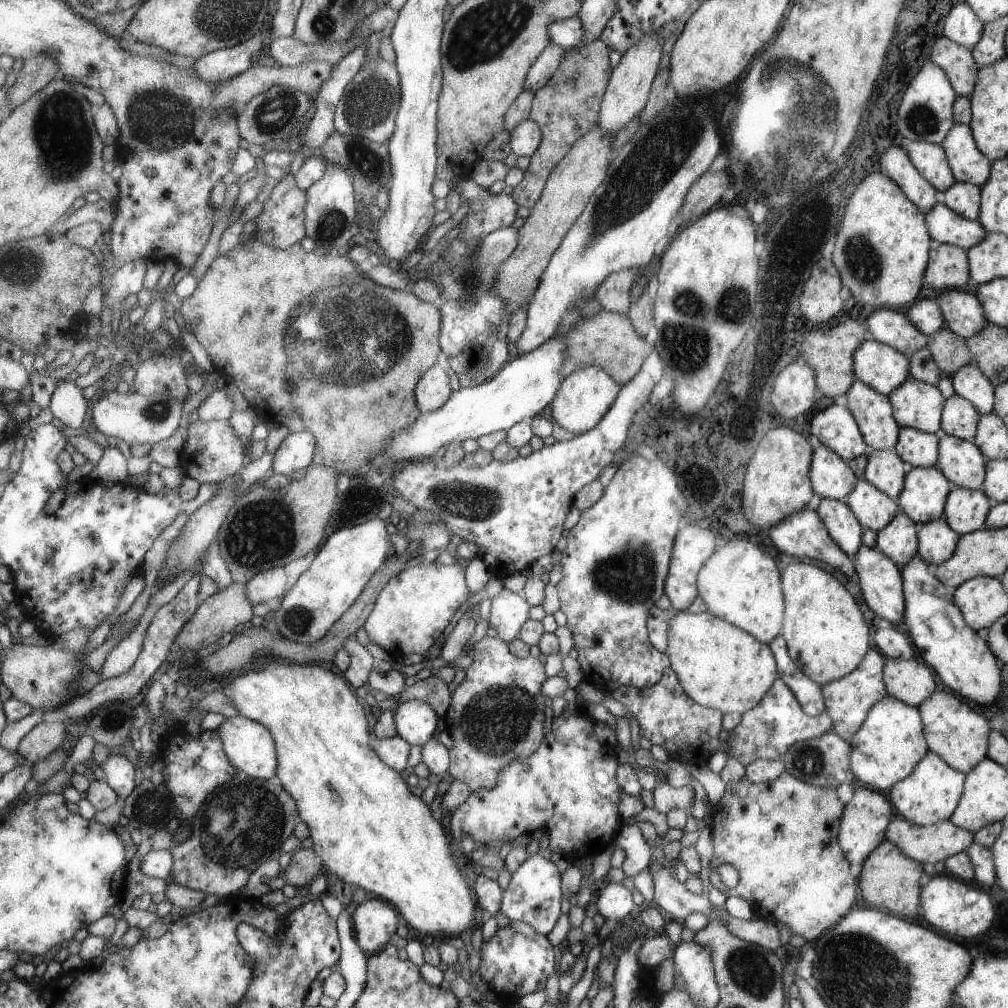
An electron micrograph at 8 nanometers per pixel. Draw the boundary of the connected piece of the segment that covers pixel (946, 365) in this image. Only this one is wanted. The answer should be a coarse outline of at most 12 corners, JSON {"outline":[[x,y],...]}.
{"outline":[[945,327],[927,336],[940,372],[970,362],[965,341]]}

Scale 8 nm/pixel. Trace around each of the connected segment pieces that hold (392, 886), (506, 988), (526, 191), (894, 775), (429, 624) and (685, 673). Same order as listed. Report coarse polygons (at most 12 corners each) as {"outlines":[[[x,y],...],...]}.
{"outlines":[[[317,664],[223,677],[267,727],[325,874],[457,943],[475,900],[431,808]],[[521,921],[480,945],[469,986],[483,1000],[541,991],[555,972],[546,936]],[[598,39],[565,52],[534,93],[541,141],[510,190],[535,206],[551,169],[596,124],[612,75]],[[881,697],[848,742],[849,769],[887,792],[927,753],[917,708]],[[457,562],[400,570],[361,638],[422,656],[469,594]],[[678,611],[665,655],[693,702],[743,715],[778,674],[733,623]]]}

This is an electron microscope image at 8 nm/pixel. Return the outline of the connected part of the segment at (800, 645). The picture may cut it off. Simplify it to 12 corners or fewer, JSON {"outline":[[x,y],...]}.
{"outline":[[787,564],[790,660],[827,685],[852,672],[869,630],[827,572]]}

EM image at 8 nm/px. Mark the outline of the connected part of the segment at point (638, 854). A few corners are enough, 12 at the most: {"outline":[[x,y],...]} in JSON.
{"outline":[[637,822],[623,826],[625,860],[621,870],[629,883],[648,866],[651,846]]}

